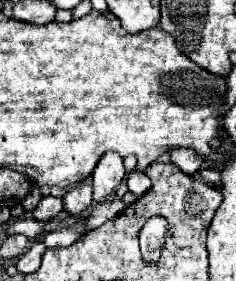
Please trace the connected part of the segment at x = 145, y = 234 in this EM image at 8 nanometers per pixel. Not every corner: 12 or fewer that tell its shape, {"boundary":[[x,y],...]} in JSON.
{"boundary":[[153,216],[141,228],[139,242],[147,262],[161,256],[167,220]]}

